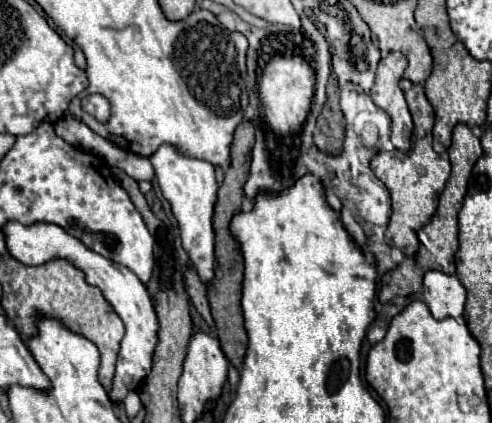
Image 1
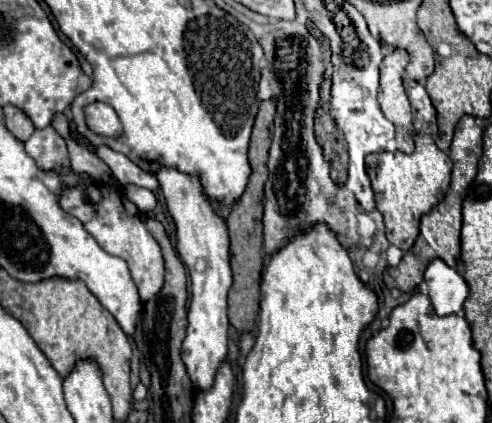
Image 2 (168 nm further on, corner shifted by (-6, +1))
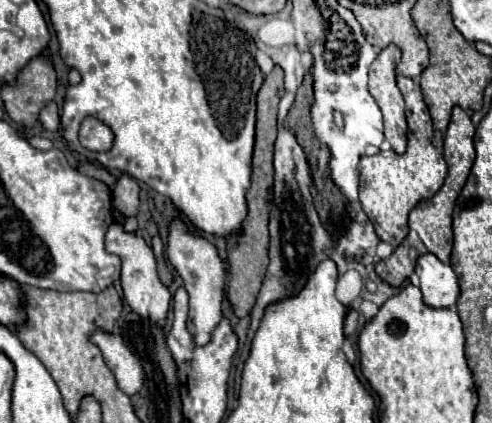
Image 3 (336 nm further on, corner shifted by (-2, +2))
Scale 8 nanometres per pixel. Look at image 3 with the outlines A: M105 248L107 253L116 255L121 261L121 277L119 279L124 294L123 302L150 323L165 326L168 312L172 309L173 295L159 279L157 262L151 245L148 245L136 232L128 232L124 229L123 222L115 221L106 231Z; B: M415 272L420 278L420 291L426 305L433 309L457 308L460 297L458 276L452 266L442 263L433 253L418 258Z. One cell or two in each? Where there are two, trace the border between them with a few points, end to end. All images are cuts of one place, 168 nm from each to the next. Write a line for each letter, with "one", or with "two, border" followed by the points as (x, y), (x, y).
A: one
B: one

